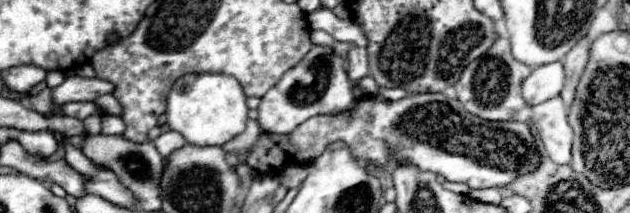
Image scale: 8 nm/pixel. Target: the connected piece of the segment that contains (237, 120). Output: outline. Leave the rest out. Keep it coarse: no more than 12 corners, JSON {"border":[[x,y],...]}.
{"border":[[186,74],[166,102],[190,144],[244,132],[246,96],[226,74]]}

